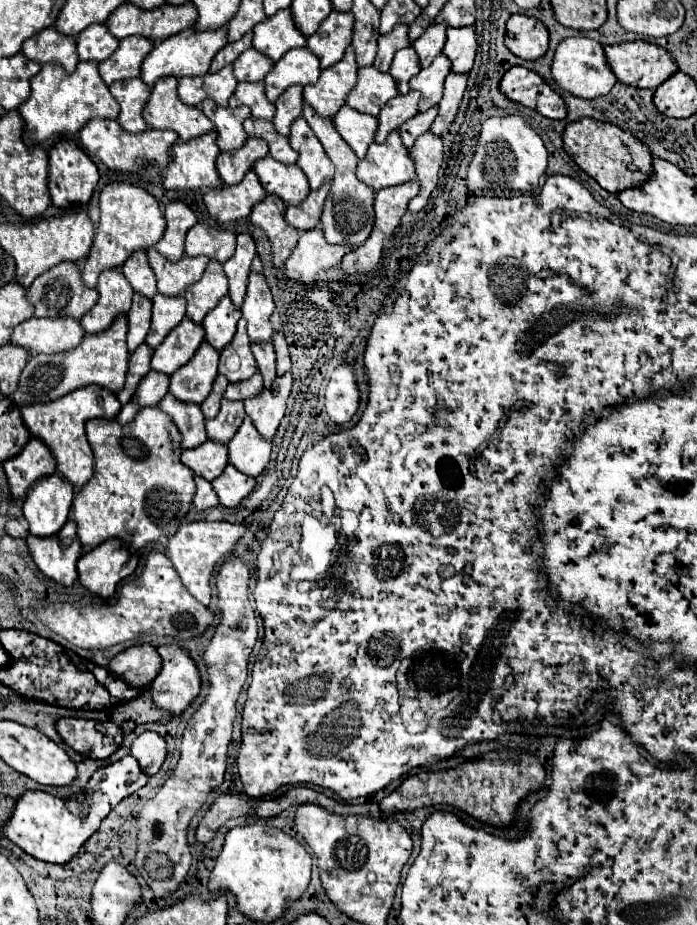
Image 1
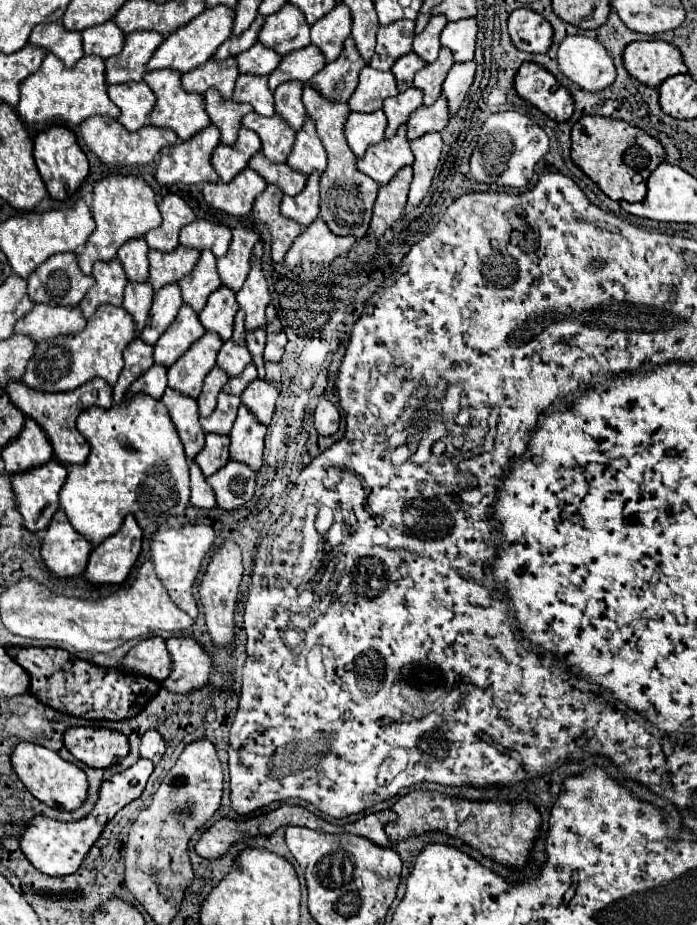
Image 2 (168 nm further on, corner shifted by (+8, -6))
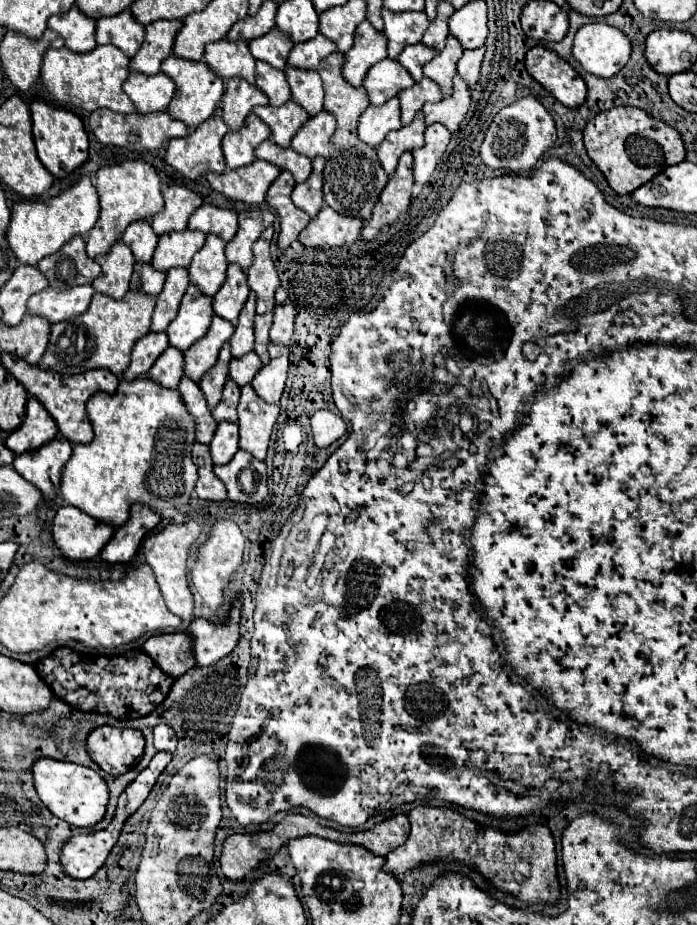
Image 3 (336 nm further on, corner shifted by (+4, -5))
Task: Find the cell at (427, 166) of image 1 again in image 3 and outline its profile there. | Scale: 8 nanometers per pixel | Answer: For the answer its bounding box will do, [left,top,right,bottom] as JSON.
[412,123,450,185]

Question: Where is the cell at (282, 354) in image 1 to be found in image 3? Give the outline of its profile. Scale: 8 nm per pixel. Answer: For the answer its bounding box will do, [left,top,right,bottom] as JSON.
[270,301,294,345]

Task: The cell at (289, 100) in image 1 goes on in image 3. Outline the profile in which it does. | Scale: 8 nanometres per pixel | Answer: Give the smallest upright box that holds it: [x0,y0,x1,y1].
[286,69,322,117]

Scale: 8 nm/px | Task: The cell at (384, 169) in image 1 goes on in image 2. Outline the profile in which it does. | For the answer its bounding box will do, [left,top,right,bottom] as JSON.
[358,126,414,184]

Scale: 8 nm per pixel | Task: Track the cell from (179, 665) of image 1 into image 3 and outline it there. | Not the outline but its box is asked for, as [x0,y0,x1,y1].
[188,603,240,667]

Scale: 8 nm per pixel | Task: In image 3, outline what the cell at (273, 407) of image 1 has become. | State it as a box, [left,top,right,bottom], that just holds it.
[252,343,288,403]

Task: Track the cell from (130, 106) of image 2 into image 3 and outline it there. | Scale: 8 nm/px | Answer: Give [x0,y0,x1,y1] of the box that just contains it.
[124,73,174,115]

